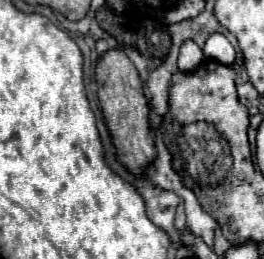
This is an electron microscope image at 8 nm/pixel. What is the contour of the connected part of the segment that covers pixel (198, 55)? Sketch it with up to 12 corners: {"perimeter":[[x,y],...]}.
{"perimeter":[[192,40],[180,48],[178,70],[192,72],[202,62],[202,48]]}

